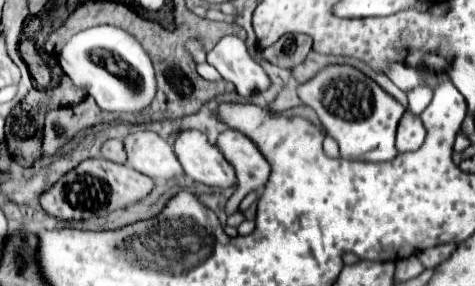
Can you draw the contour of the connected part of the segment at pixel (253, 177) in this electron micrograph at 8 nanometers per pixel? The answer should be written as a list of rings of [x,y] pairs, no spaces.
[[[226,130],[218,136],[218,148],[226,156],[228,162],[232,162],[238,178],[238,188],[230,196],[226,204],[226,214],[232,214],[238,210],[242,198],[258,188],[264,188],[272,166],[260,152],[260,148],[242,132],[238,130]]]

